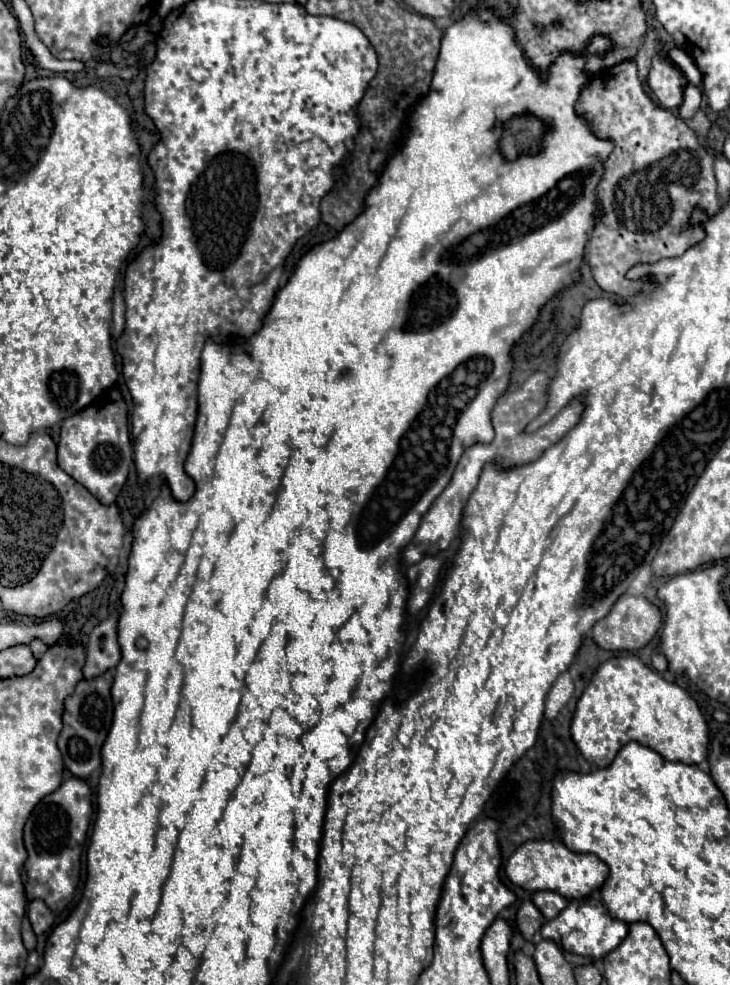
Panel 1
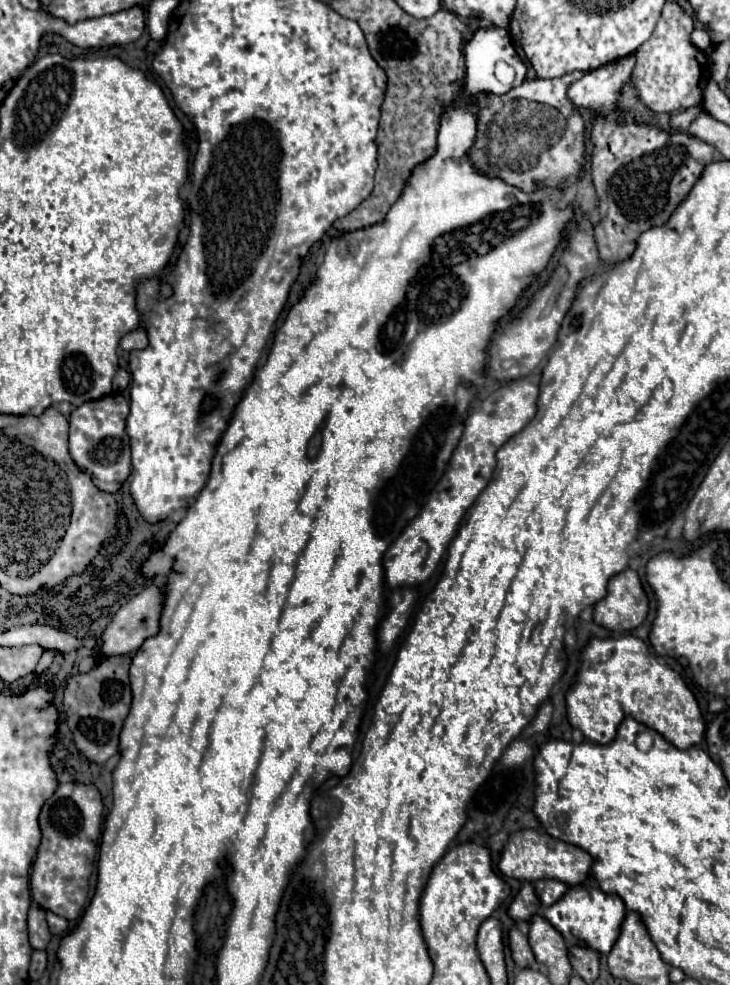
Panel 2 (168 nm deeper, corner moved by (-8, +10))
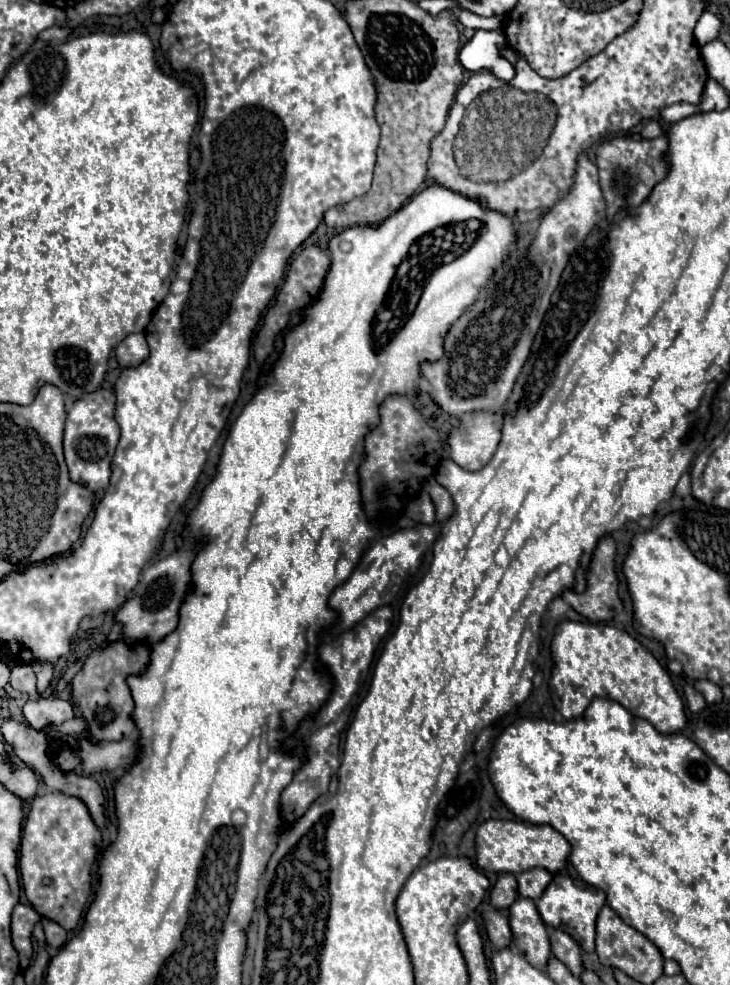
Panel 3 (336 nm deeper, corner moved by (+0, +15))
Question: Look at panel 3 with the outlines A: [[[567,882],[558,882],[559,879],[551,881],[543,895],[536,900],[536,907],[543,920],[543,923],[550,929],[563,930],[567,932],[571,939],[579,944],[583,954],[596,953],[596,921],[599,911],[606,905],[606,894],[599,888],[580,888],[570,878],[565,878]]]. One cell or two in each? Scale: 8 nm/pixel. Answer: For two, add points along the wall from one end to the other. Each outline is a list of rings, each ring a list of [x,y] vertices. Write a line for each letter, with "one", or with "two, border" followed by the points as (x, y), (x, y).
A: one

